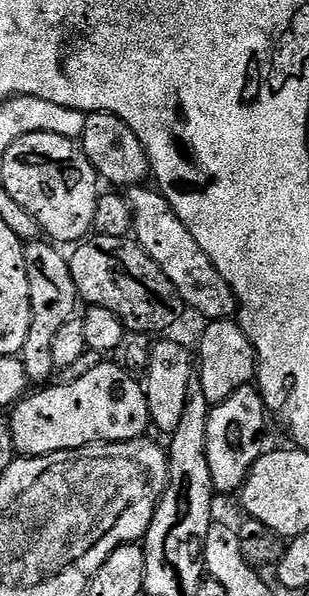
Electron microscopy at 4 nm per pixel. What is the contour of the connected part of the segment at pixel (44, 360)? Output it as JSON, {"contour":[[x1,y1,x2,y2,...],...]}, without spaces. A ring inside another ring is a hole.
{"contour":[[29,241,25,243,27,261,27,285,31,285,31,333,27,333,27,342,20,353,21,364,26,380,33,385,45,385,55,374,51,359,51,345,59,328,67,325,78,314,79,296,75,289,75,277,71,277,69,260,64,250,58,249,52,242]]}

